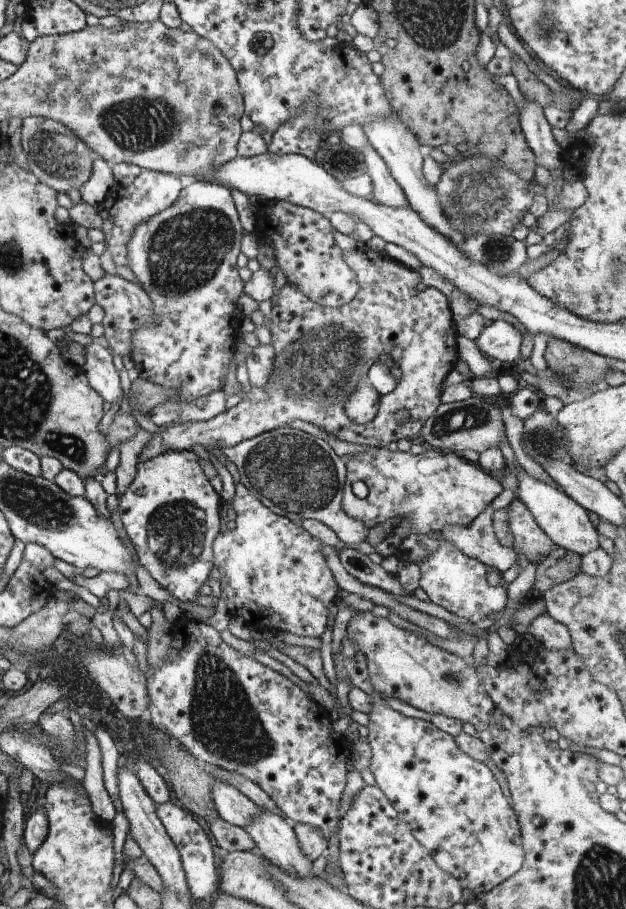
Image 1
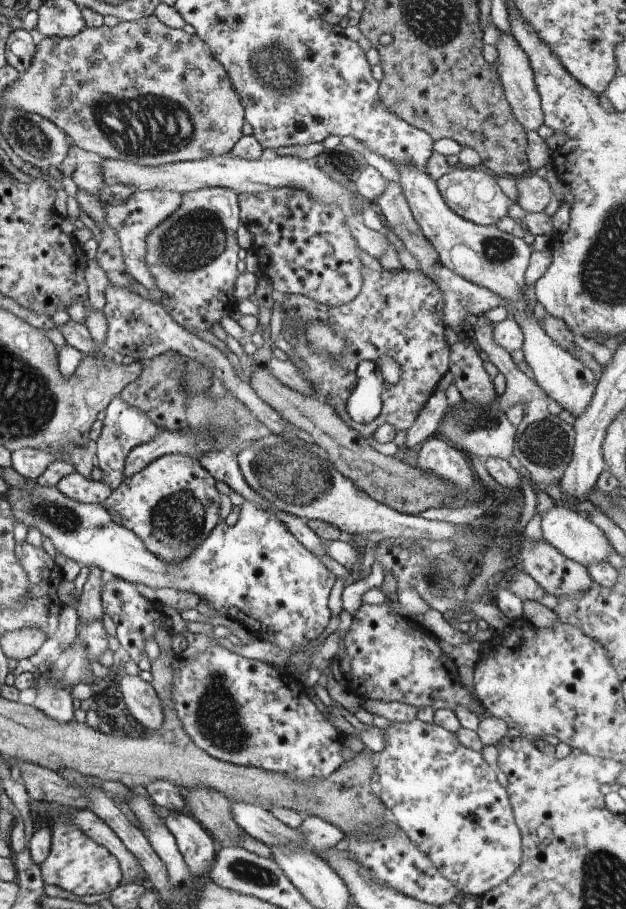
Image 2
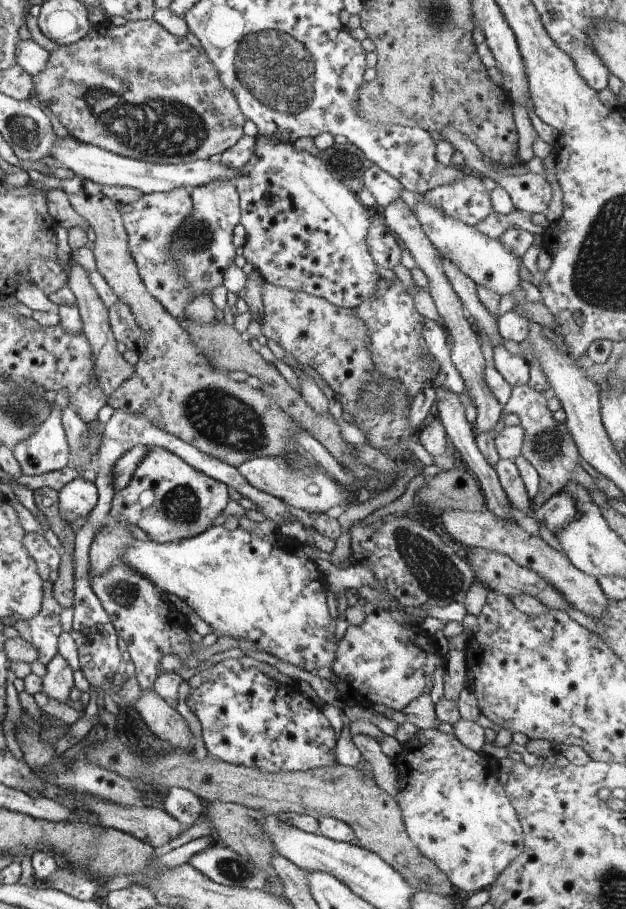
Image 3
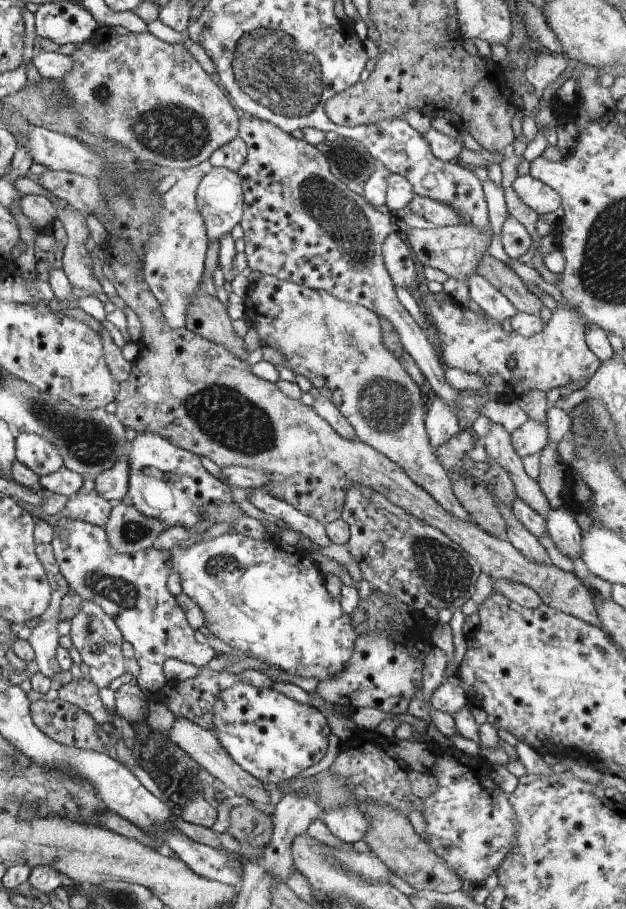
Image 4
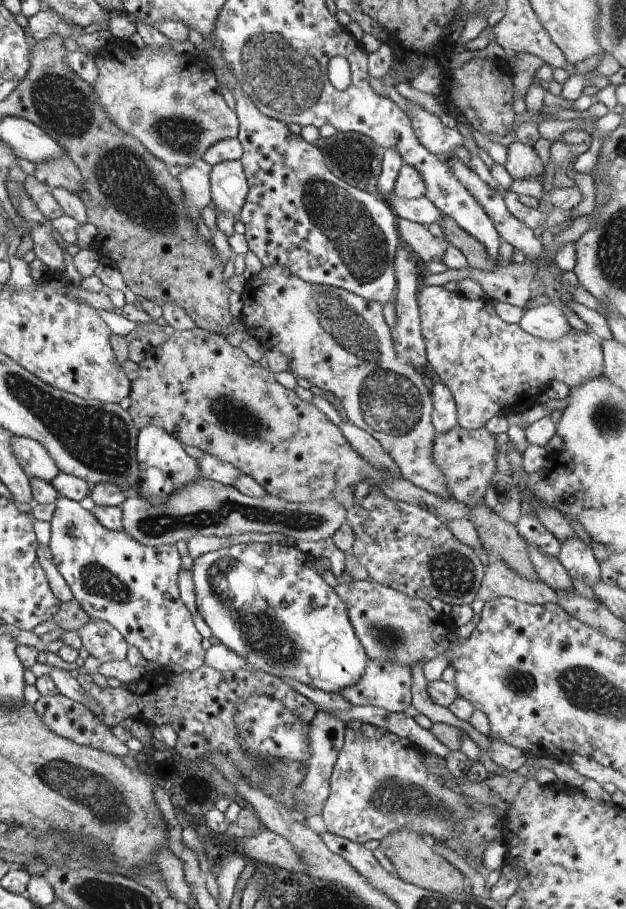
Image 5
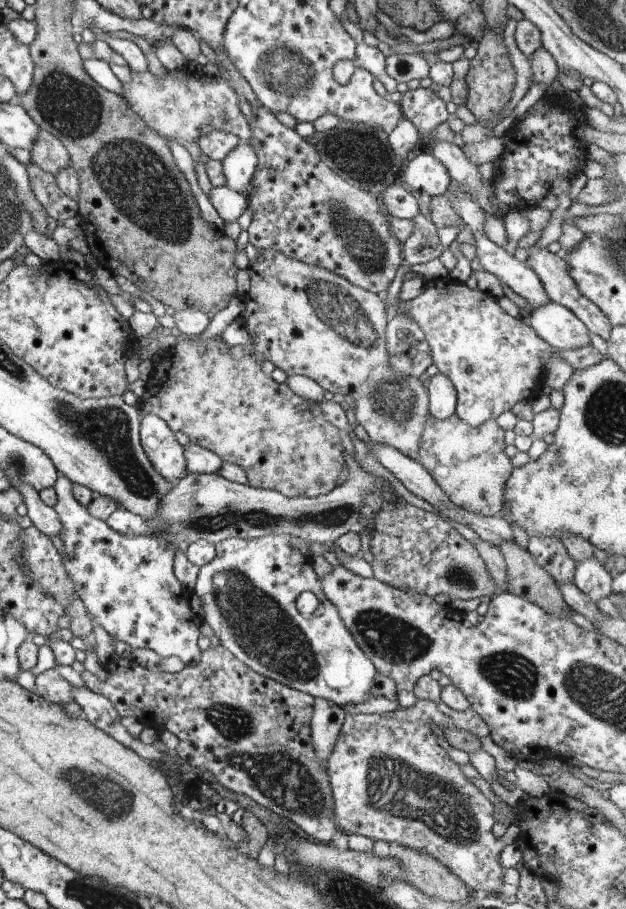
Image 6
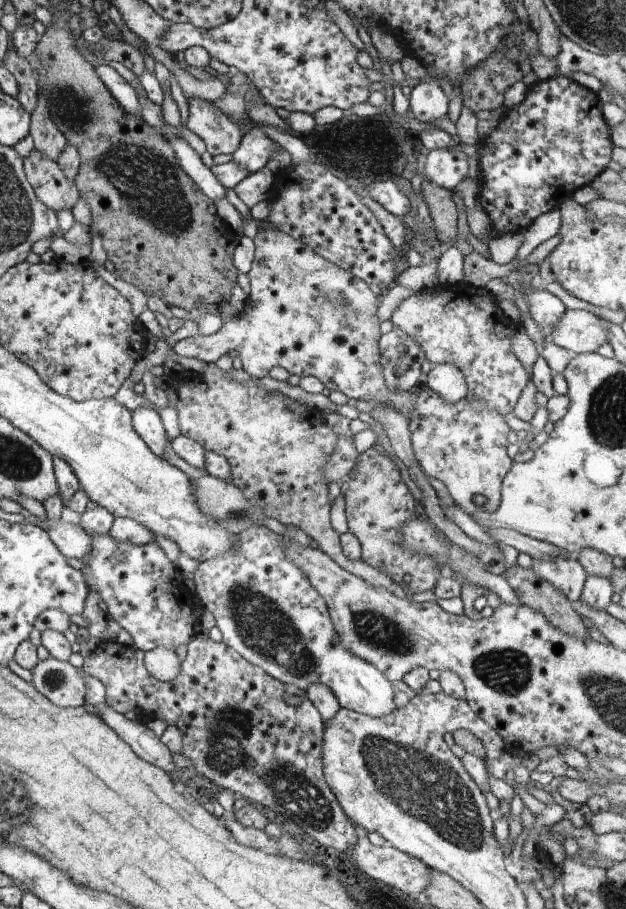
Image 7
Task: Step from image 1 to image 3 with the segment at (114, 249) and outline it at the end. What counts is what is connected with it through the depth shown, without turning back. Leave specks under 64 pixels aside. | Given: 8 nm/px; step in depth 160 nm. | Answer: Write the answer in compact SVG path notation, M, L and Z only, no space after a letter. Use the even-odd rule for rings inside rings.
M178 188L171 192L143 195L133 204L119 206L120 216L128 234L128 248L147 292L177 320L186 319L184 308L193 302L190 284L182 278L180 266L170 256L170 242L178 226L190 216L192 200L189 189Z

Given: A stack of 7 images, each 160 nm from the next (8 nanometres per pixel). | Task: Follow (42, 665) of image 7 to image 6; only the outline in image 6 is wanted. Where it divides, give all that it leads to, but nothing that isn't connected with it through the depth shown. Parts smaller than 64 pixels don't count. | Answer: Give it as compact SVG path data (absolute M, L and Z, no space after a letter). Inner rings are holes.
M56 668L46 670L35 678L35 694L51 704L64 705L73 701L73 689L66 678Z

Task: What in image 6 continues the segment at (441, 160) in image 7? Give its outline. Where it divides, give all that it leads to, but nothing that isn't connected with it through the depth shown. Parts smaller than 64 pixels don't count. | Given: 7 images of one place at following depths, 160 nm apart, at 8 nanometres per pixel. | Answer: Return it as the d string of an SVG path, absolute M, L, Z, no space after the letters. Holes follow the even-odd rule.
M427 149L407 161L400 174L404 175L402 184L408 191L427 194L433 201L444 195L451 180L448 170Z

